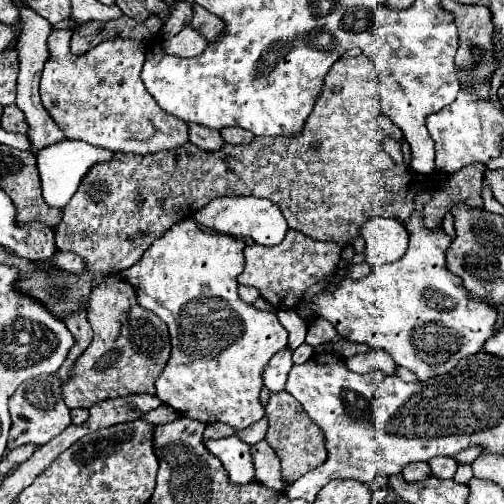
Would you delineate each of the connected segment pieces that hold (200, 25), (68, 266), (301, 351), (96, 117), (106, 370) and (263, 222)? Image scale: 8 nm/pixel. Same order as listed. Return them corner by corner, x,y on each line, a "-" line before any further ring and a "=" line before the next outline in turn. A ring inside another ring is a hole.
191,2
191,8
193,8
193,20
191,20
191,26
201,32
209,42
215,40
219,36
219,32
223,30
223,20
219,20
215,14
207,12
203,6
=
57,252
55,258
53,258
55,264
59,264
59,268
63,270
69,270
73,274
83,274
85,272
85,260
77,254
63,254
63,252
=
301,344
297,350
293,350
293,362
295,364
305,364
313,356
313,348
309,344
=
69,30
51,32
47,40
51,56
43,68
39,86
43,108
49,112
53,122
63,130
67,140
81,140
107,150
121,150
133,154
153,154
159,150
171,150
189,140
187,124
163,112
141,82
141,68
145,64
145,44
141,40
107,40
79,56
71,54
69,40
=
111,274
91,290
89,322
93,340
75,360
73,374
61,384
63,400
69,408
91,408
93,404
127,394
155,394
155,380
163,372
171,342
167,324
147,308
139,306
137,294
123,278
=
215,198
195,212
195,222
219,233
253,238
257,244
263,246
279,244
289,230
279,206
265,198

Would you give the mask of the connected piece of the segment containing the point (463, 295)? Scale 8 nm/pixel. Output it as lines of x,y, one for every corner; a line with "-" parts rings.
422,192
415,199
415,212
407,224
409,248
401,260
373,268
359,282
345,282
343,278
335,290
315,294
309,304
315,316
321,316
335,326
339,336
347,338
349,342
363,342
371,348
389,352
395,364
409,368
417,376
417,380
429,380
433,376
447,374
459,364
459,360
477,354
483,348
485,340
493,336
497,320
497,310
485,300
469,298
459,276
447,270
445,252
451,244
451,238
443,232
443,228
427,230
423,226
423,206
431,198
431,192

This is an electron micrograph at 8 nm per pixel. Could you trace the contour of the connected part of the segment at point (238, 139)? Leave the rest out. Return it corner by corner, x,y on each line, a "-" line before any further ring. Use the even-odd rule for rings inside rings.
223,128
221,136
229,144
241,144
241,142
249,144
253,140
253,134
247,132
247,130
243,130
243,128

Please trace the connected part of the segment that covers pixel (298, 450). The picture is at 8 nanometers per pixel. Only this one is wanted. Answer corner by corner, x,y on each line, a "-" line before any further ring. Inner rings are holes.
285,390
277,392
277,394
271,394
265,412
267,412
267,418
269,418
269,430
267,430
265,440
281,460
281,478
283,478
285,484
295,482
305,472
317,468
319,464
323,464
327,460
321,430
317,428
317,424
313,420
309,420
303,406
291,394
287,394

